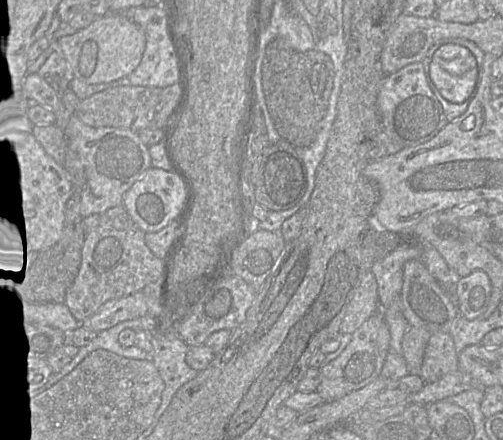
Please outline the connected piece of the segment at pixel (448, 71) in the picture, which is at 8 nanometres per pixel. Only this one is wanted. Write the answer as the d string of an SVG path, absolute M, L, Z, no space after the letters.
M456 44L443 45L430 65L430 79L440 93L452 103L472 99L479 75L474 55Z

